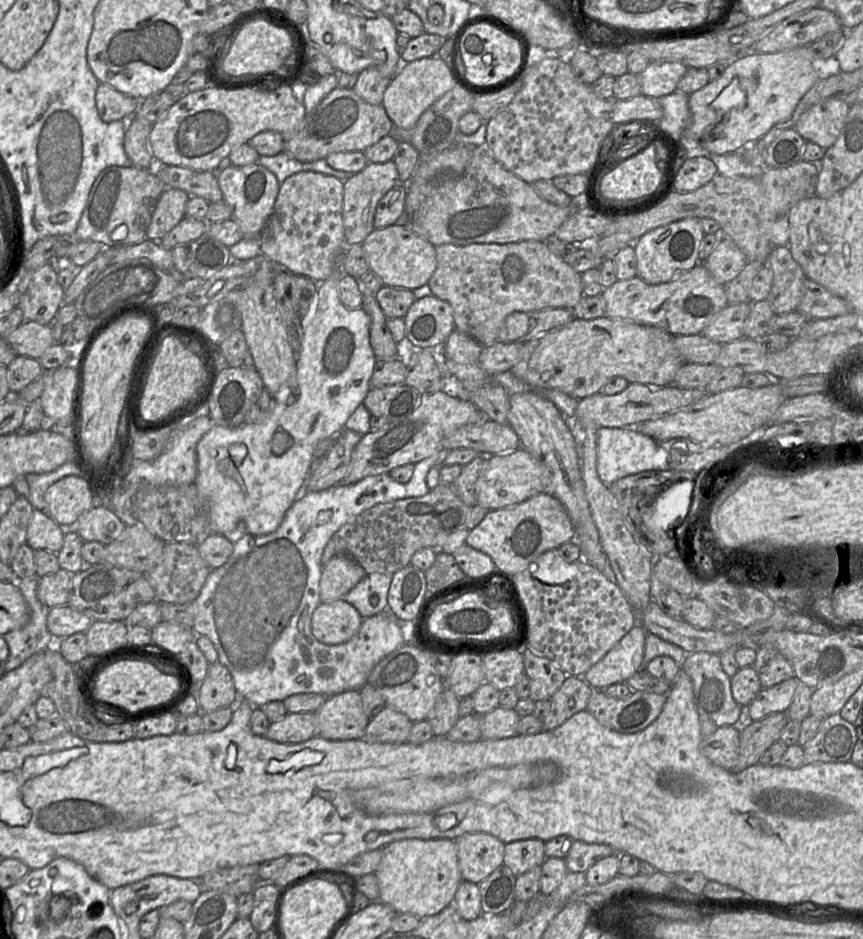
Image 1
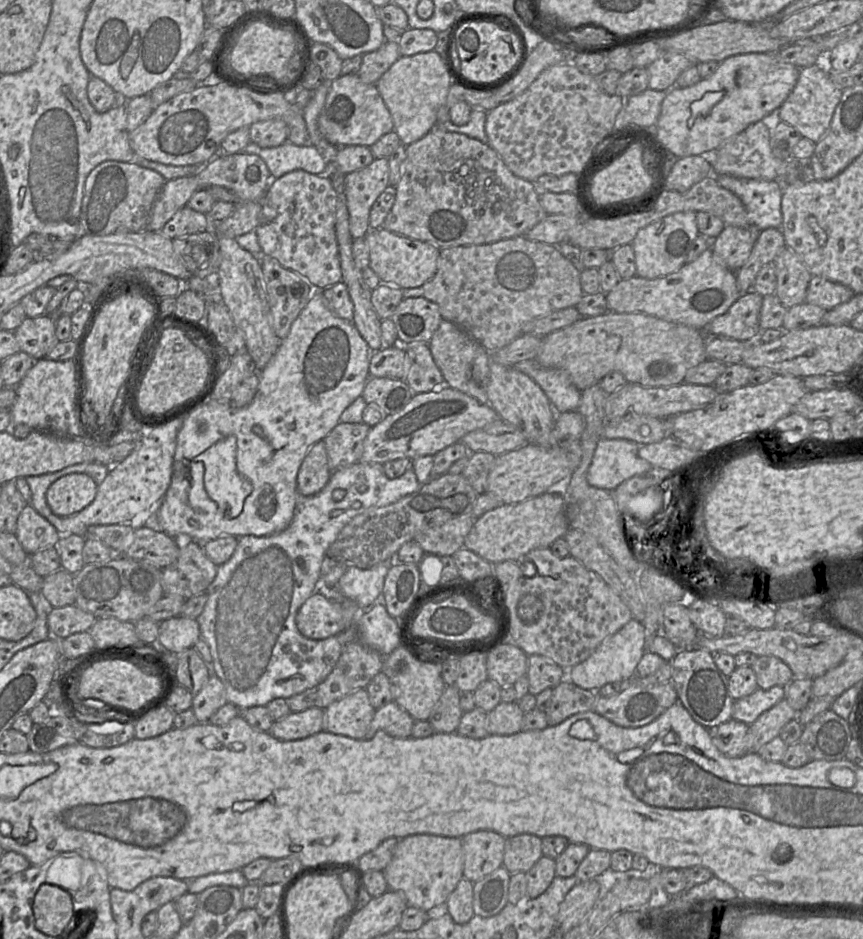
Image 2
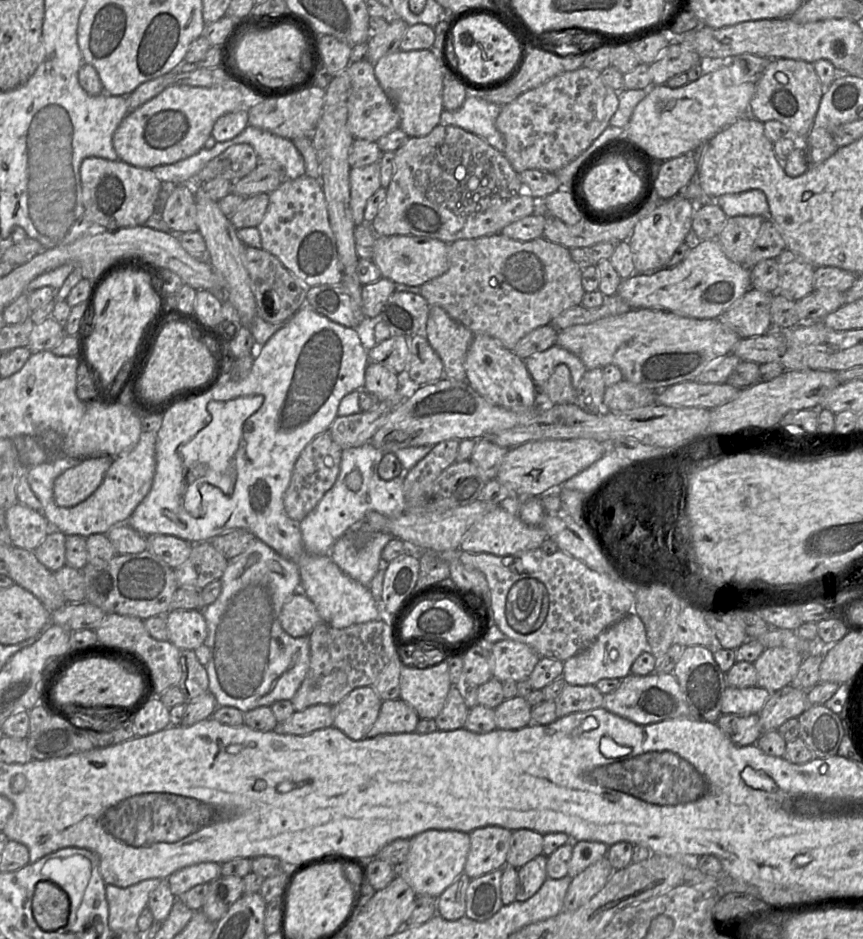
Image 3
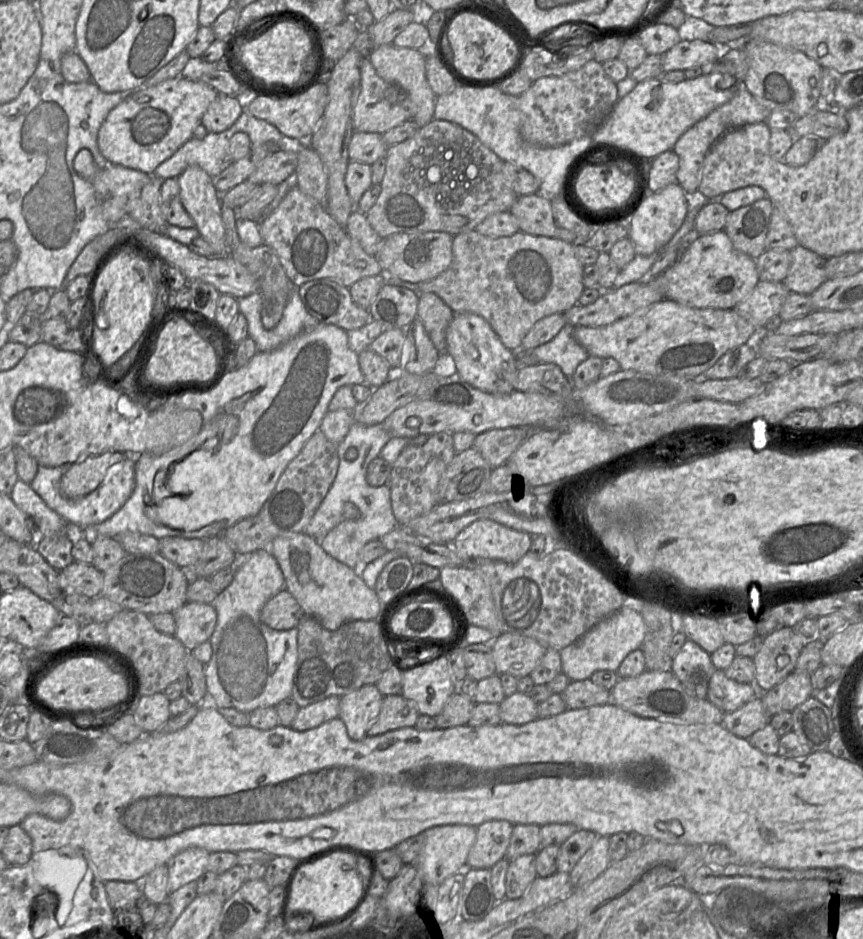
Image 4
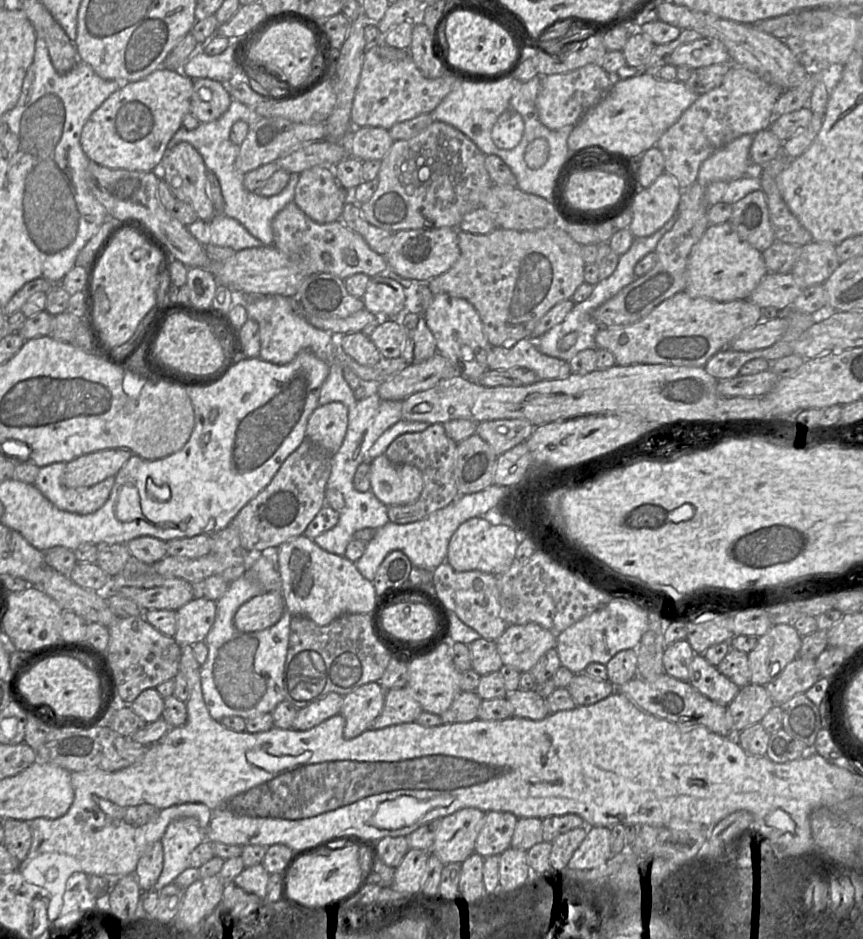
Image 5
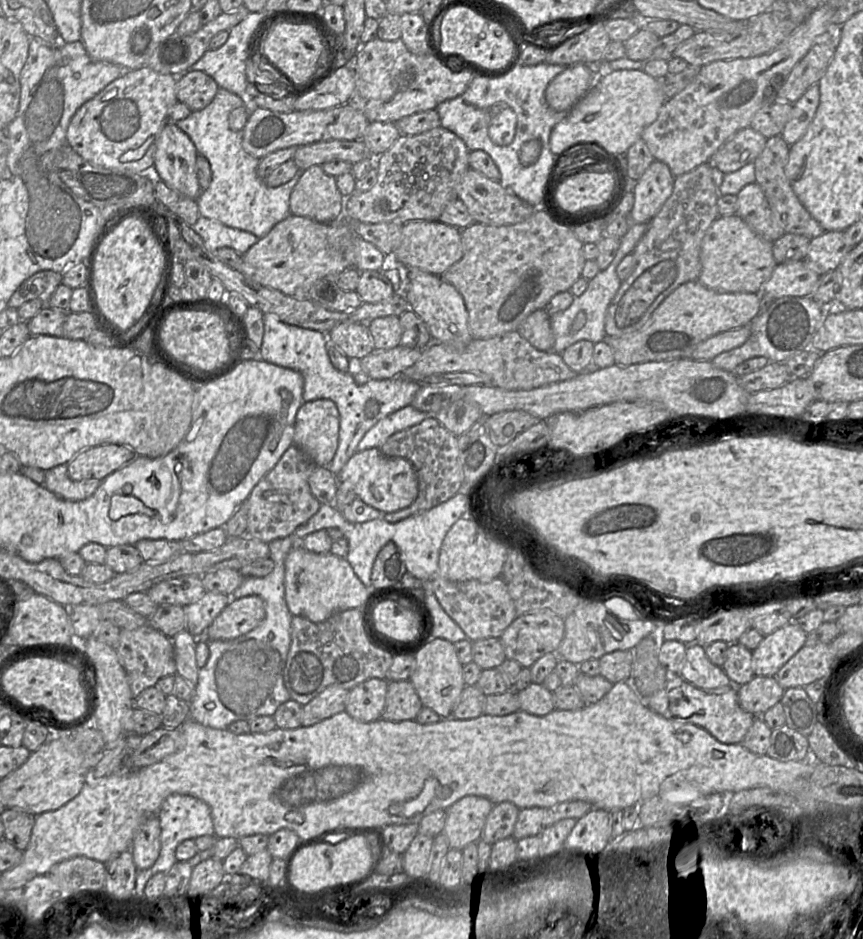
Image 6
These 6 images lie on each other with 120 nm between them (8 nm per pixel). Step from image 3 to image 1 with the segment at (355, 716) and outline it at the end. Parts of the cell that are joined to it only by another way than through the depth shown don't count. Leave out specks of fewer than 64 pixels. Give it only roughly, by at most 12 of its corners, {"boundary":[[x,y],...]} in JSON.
{"boundary":[[360,691],[327,698],[318,736],[364,739],[370,721]]}

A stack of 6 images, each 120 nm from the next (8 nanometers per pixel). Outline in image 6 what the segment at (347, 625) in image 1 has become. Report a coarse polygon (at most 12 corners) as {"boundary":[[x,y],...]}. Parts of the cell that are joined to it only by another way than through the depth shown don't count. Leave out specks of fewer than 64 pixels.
{"boundary":[[257,595],[231,598],[207,628],[207,641],[236,639],[260,625]]}

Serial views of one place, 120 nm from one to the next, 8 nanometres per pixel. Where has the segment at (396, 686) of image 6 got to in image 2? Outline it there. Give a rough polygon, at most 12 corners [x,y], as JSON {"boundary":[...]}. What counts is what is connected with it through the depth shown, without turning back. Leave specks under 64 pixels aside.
{"boundary":[[392,701],[375,711],[364,739],[379,730],[412,737],[414,722]]}

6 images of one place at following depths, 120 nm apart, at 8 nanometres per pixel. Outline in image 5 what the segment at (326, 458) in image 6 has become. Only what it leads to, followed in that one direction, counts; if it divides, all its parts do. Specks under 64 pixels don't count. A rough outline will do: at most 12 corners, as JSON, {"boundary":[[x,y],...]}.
{"boundary":[[319,405],[306,439],[329,455],[341,447],[348,408]]}

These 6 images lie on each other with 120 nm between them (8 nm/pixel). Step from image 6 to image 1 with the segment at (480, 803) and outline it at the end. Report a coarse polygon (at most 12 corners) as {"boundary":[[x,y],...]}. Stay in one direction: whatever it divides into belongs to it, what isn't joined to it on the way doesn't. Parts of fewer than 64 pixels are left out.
{"boundary":[[450,839],[385,846],[381,903],[420,919],[454,903]]}

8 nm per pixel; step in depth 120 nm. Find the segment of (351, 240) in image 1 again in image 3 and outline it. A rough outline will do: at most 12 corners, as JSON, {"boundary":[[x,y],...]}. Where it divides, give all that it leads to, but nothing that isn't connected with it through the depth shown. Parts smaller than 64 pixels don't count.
{"boundary":[[379,162],[350,169],[350,209],[364,221],[381,187]]}

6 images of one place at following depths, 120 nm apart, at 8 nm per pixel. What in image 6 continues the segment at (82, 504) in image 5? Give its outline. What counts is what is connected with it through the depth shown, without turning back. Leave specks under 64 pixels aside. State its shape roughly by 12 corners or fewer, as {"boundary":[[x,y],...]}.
{"boundary":[[68,465],[45,471],[44,487],[61,499],[81,501],[101,480],[74,481]]}

